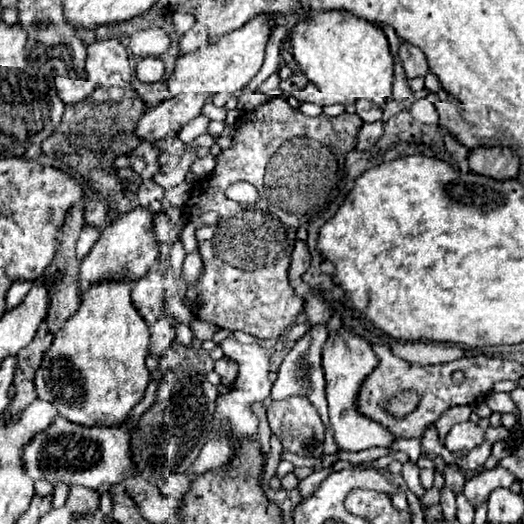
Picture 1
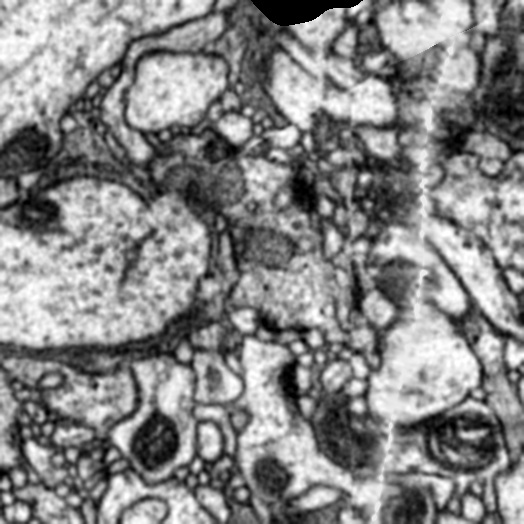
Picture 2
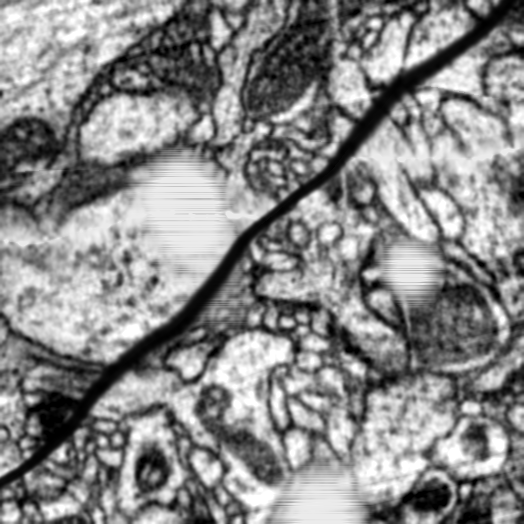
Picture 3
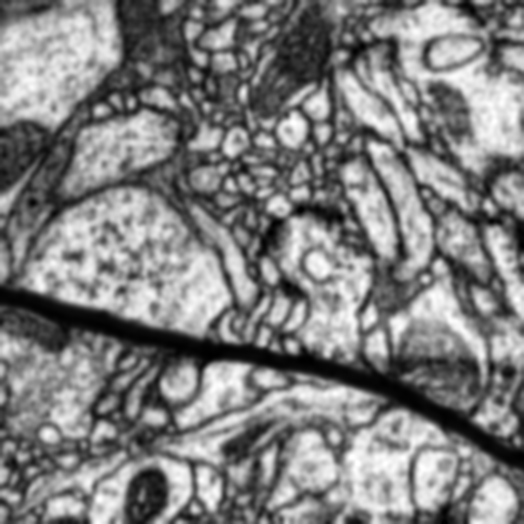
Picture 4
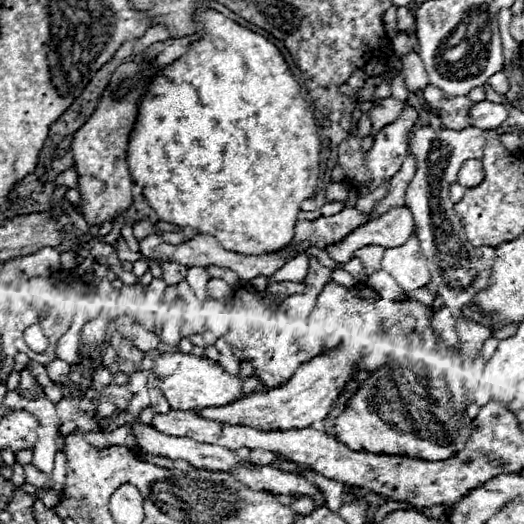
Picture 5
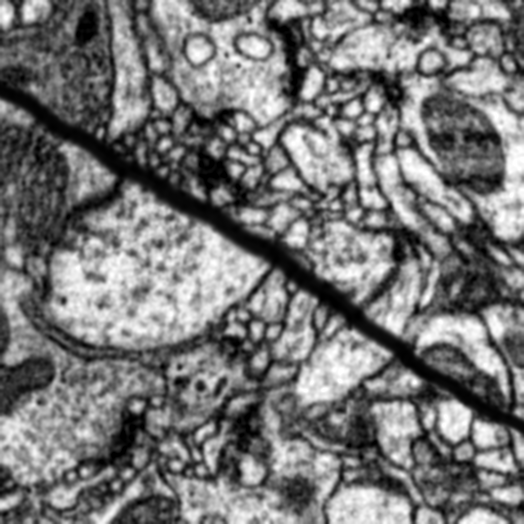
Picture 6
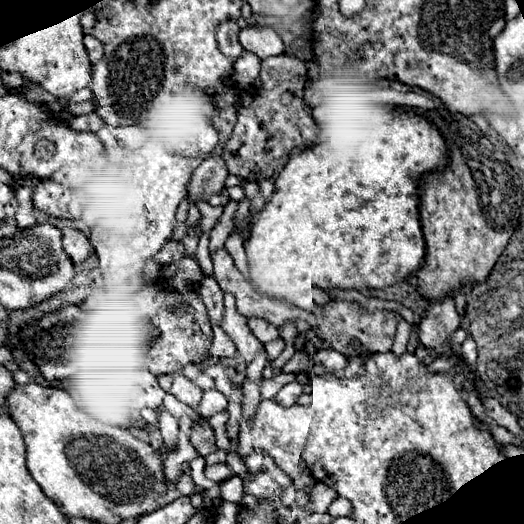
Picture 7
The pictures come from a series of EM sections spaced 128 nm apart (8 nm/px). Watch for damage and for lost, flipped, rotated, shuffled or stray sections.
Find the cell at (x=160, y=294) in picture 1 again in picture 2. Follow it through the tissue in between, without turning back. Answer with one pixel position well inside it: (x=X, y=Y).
(x=381, y=311)

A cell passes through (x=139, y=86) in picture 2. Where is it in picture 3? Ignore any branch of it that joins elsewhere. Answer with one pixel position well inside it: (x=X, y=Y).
(x=125, y=126)

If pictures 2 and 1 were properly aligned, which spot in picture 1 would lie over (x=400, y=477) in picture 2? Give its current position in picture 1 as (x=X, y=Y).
(x=122, y=493)

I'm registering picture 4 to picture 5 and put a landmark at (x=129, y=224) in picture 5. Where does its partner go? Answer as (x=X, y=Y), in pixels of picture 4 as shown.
(x=168, y=163)

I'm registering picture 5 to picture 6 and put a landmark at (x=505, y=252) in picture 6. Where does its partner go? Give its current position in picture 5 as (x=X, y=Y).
(x=329, y=499)

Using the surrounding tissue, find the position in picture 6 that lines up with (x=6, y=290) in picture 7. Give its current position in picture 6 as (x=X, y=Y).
(x=492, y=368)

